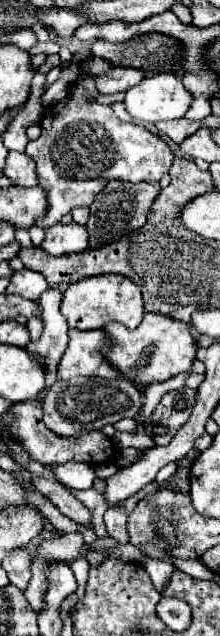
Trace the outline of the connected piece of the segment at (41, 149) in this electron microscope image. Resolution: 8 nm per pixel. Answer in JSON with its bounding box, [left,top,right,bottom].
[25,75,173,227]

